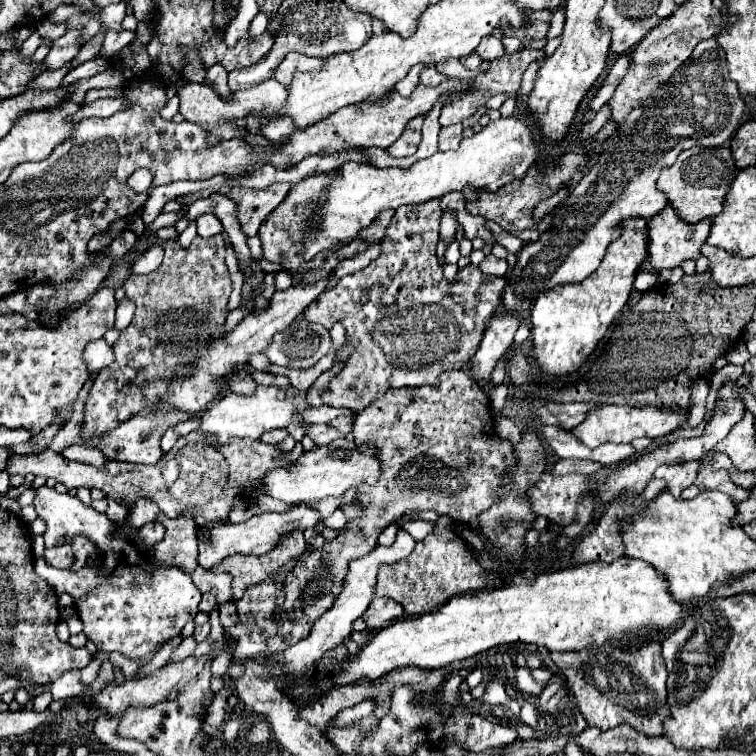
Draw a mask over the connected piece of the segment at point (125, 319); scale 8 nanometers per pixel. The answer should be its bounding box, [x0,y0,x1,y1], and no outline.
[115,298,135,330]

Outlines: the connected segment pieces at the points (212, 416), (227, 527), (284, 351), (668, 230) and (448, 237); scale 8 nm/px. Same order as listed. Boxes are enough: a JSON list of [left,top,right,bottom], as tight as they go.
[[199,386,301,444],[197,506,321,570],[263,320,331,368],[649,206,711,270],[439,212,459,244]]

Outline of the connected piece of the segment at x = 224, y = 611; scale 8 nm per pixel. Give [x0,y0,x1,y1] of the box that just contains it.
[219,600,237,628]

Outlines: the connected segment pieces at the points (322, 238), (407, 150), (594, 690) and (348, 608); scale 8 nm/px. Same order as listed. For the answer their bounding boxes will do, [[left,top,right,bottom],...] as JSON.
[[305,116,541,260],[387,116,423,158],[551,642,671,736],[283,528,415,678]]

